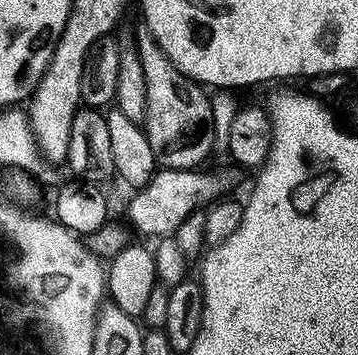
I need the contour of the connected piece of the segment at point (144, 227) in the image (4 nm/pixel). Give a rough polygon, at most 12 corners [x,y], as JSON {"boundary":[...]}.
{"boundary":[[164,168],[127,204],[126,223],[170,237],[220,199],[227,180]]}

